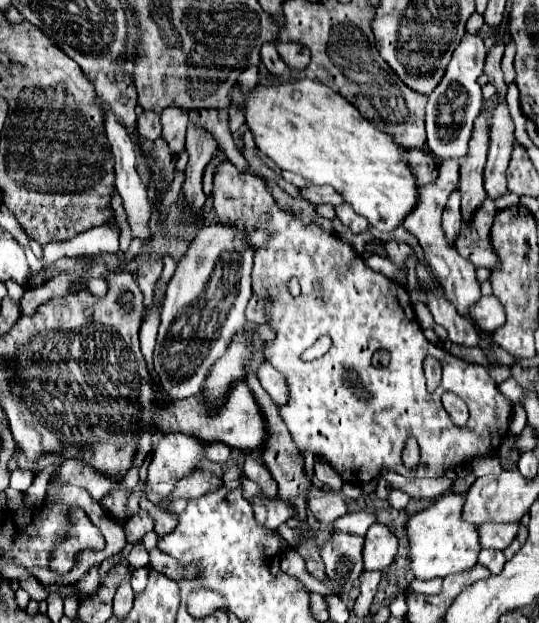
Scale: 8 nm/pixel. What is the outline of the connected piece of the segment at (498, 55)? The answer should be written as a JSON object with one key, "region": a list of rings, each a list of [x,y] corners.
{"region":[[[496,43],[496,47],[488,53],[486,65],[484,65],[484,73],[488,75],[488,81],[496,87],[500,103],[506,99],[506,93],[508,93],[508,85],[504,83],[504,73],[502,73],[502,67],[500,67],[502,55],[504,55],[504,43]]]}

